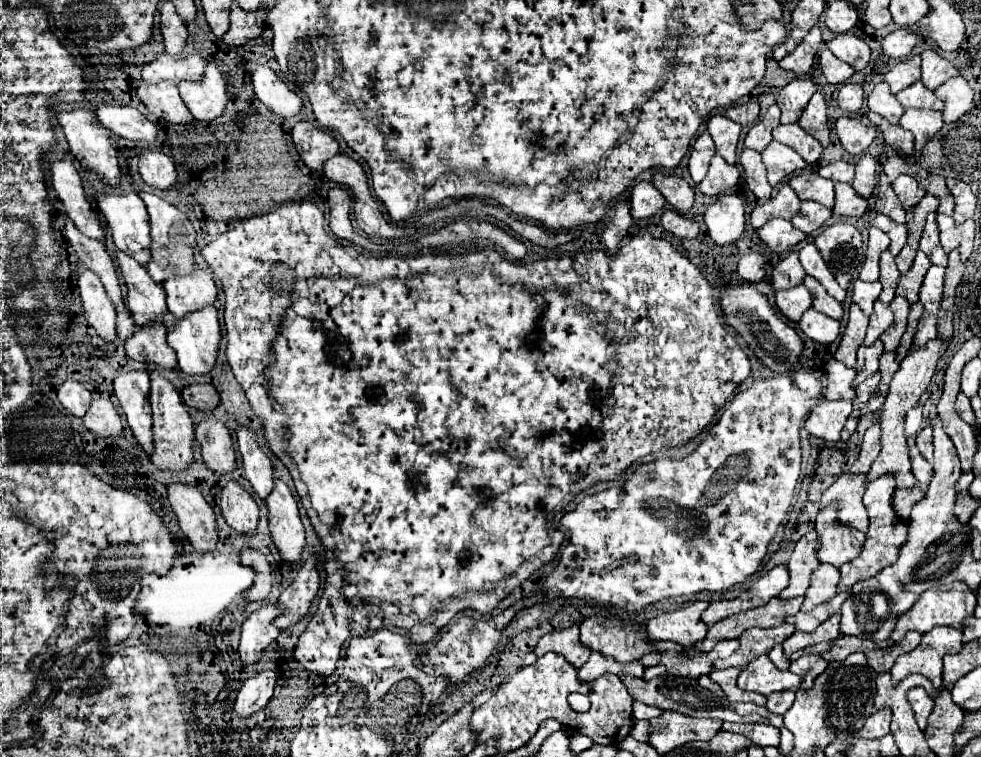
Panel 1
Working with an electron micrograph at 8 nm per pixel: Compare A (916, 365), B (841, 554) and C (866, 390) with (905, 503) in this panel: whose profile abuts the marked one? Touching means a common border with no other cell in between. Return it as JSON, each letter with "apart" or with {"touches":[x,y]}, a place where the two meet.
{"A":{"touches":[906,488]},"B":"apart","C":"apart"}

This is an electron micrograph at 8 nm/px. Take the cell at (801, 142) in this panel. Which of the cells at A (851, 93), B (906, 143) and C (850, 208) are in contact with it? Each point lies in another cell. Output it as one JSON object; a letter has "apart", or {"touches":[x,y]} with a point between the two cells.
{"A":"apart","B":"apart","C":"apart"}

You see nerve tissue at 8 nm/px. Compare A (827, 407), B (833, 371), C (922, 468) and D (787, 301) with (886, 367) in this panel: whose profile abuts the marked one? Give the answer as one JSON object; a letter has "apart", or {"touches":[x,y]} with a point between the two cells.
{"A":"apart","B":"apart","C":"apart","D":"apart"}

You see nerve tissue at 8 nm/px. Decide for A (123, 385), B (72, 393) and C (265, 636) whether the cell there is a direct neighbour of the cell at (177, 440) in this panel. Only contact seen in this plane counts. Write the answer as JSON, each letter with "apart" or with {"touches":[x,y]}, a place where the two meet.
{"A":{"touches":[151,414]},"B":"apart","C":"apart"}

